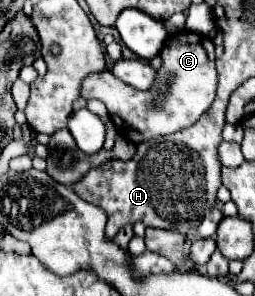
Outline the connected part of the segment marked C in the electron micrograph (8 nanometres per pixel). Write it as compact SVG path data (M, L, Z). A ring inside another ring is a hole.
M179 31L165 41L160 57L163 59L163 65L157 70L154 85L150 90L139 91L129 85L123 85L123 81L115 79L109 71L89 75L81 87L81 97L103 101L119 135L127 137L135 144L187 129L215 101L218 74L215 71L215 47L209 37L191 31ZM167 77L171 77L171 85L165 85L167 103L153 107L153 95L161 93Z

